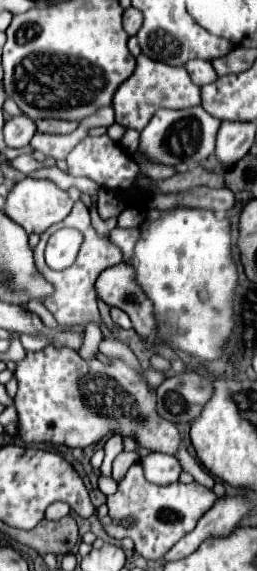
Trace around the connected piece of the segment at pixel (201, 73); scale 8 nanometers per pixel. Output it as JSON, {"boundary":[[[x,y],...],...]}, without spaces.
{"boundary":[[[191,59],[191,61],[185,63],[185,67],[187,67],[189,75],[191,75],[191,81],[193,81],[195,85],[199,85],[199,87],[203,87],[203,85],[207,85],[207,83],[213,83],[215,77],[217,77],[215,69],[213,69],[211,63],[205,61],[205,59]]]}

